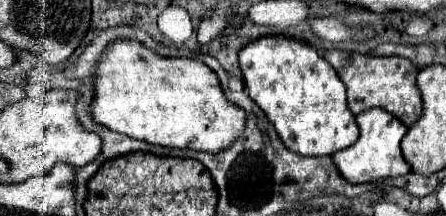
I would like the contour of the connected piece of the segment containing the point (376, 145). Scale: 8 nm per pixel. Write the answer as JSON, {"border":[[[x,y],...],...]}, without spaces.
{"border":[[[368,110],[366,114],[358,114],[356,122],[360,128],[360,138],[356,140],[356,144],[352,144],[344,150],[338,150],[332,156],[340,174],[350,184],[376,182],[382,178],[398,178],[398,176],[406,176],[412,172],[410,164],[404,160],[402,150],[400,150],[400,140],[408,132],[408,128],[402,126],[402,122],[398,122],[398,118],[394,118],[392,114],[386,114],[386,110]]]}

